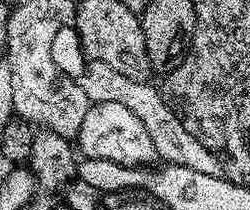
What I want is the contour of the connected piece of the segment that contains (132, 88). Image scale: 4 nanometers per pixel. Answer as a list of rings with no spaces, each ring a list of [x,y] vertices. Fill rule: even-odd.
[[[67,25],[56,33],[52,41],[52,59],[56,61],[59,72],[66,77],[80,76],[80,82],[88,100],[94,103],[119,103],[124,109],[132,109],[144,129],[148,129],[148,137],[152,137],[155,156],[166,163],[184,165],[188,169],[196,169],[196,173],[208,173],[209,175],[222,175],[222,162],[188,129],[182,124],[182,118],[178,112],[166,102],[166,96],[161,90],[158,91],[150,84],[150,81],[126,77],[124,73],[118,73],[112,69],[112,65],[104,65],[93,61],[87,62],[82,71],[84,56],[82,54],[82,42],[78,36],[78,30],[72,25]],[[82,71],[82,75],[80,74]]]

